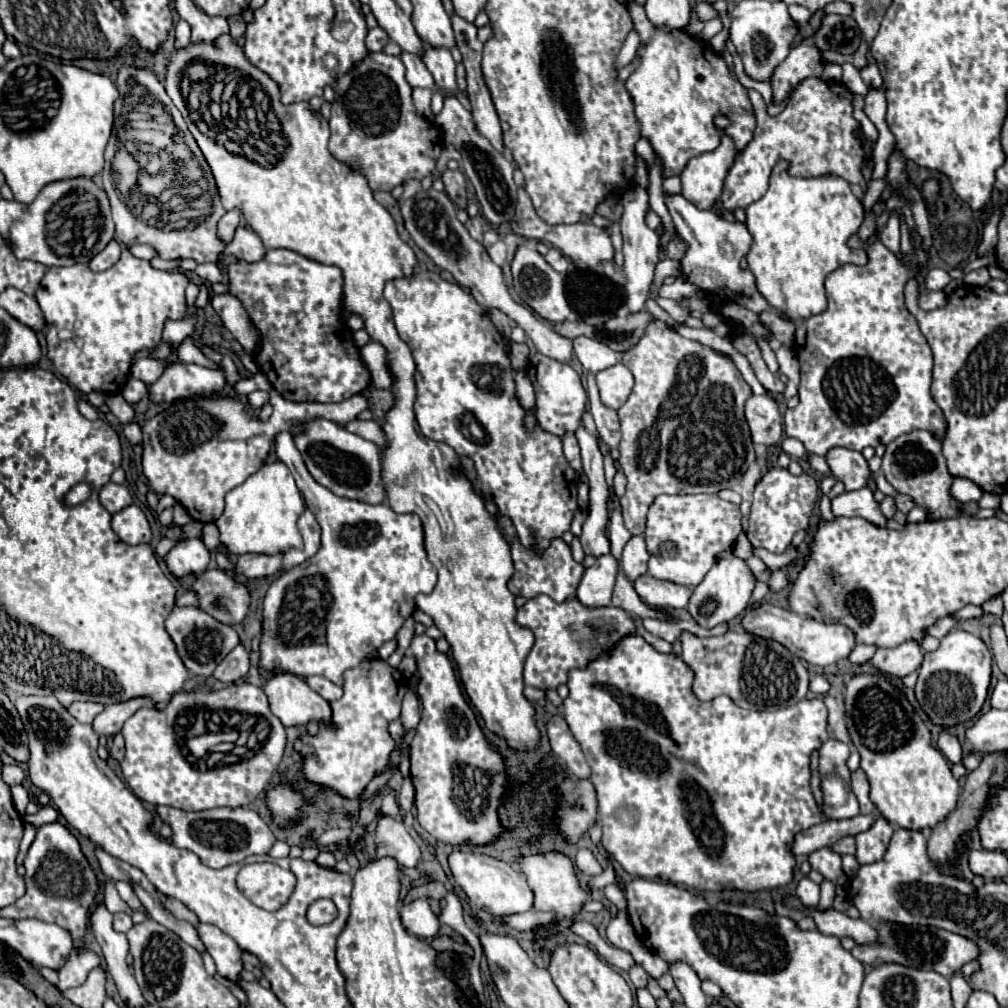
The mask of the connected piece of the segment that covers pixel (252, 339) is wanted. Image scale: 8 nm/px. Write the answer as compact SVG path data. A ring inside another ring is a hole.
M216 295L210 299L214 311L220 315L224 327L232 333L232 337L248 351L254 353L258 347L258 331L252 327L248 313L240 305L240 301L234 295Z

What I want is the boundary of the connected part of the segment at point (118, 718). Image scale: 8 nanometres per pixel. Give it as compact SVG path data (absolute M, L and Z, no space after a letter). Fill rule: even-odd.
M134 697L134 699L128 699L124 703L106 705L104 711L94 719L92 727L100 735L116 735L128 717L132 717L140 707L146 707L152 703L154 701L148 697Z

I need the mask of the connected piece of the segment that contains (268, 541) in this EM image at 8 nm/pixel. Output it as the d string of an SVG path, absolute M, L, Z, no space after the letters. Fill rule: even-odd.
M268 461L242 485L226 495L226 509L216 519L220 541L232 555L244 553L280 553L302 545L296 519L304 511L304 499L294 483L290 469L282 461Z

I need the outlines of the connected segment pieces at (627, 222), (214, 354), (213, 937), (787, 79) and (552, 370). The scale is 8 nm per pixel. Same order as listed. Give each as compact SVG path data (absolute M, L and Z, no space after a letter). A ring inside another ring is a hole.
M632 187L622 195L622 203L624 203L624 213L622 213L622 221L620 221L620 231L624 237L624 275L628 279L628 283L624 285L626 291L626 305L630 307L630 311L640 311L644 309L644 303L648 299L650 293L650 285L654 279L654 267L658 263L658 243L660 237L656 231L652 231L646 223L644 217L650 209L648 205L648 191L642 187Z
M202 345L200 349L218 367L208 369L194 363L168 363L162 377L148 385L148 397L152 403L174 403L176 399L186 399L194 395L212 397L224 389L226 381L222 353L208 345Z
M200 923L198 933L206 945L206 951L212 955L218 973L238 983L242 971L242 949L238 947L238 943L226 933L222 933L218 927L208 923Z
M798 45L794 49L790 49L788 57L774 69L772 73L772 105L780 105L790 89L802 81L804 77L812 77L812 75L820 75L824 63L820 53L812 47L812 45Z
M540 357L534 375L534 391L536 391L536 419L540 429L558 437L564 437L566 433L576 433L588 401L580 375L570 365L560 365L558 361Z

